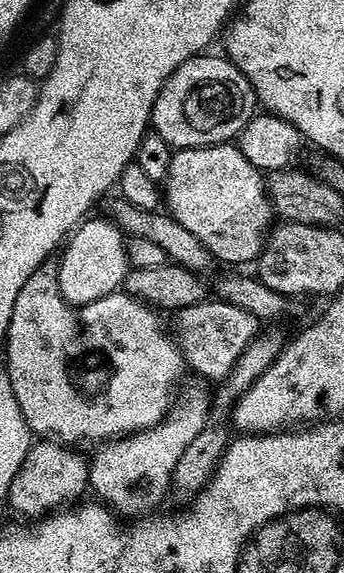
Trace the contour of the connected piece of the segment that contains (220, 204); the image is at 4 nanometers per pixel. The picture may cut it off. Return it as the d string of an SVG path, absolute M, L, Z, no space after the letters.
M227 142L225 144L209 144L203 148L180 148L171 155L168 162L168 168L164 177L164 185L166 184L166 192L164 188L164 208L172 219L175 219L180 226L184 226L189 233L194 234L196 238L207 248L211 254L214 255L215 261L226 263L226 266L246 266L249 262L257 261L258 254L262 250L264 237L267 235L268 229L271 227L272 209L270 206L270 197L266 194L266 185L264 183L264 176L259 169L252 166L252 162L248 162L248 158L244 158L244 154L233 143Z

